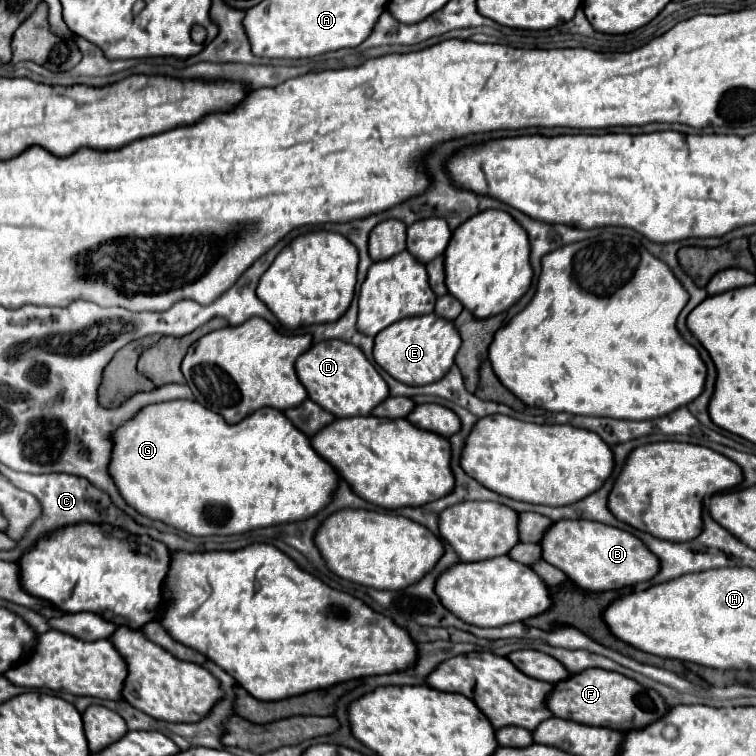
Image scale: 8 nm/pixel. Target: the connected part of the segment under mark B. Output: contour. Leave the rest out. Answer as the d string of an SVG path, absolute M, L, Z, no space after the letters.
M567 519L553 523L541 541L541 549L547 563L563 569L573 583L587 591L623 589L641 581L649 581L655 577L655 573L659 573L659 559L639 537L597 521Z

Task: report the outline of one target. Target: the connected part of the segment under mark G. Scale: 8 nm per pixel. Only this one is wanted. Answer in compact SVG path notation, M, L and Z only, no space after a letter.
M167 401L167 403L157 403L157 405L147 405L145 409L139 411L139 415L127 423L123 423L123 427L119 427L113 435L115 441L115 449L113 449L113 457L109 463L111 469L111 477L119 489L119 493L125 497L125 501L135 507L139 513L151 517L151 519L159 519L175 529L181 529L189 535L195 537L207 537L207 535L239 535L239 533L247 533L251 529L259 529L259 527L271 527L271 525L281 525L281 523L295 523L295 521L305 521L315 517L319 511L323 511L337 487L339 487L339 473L335 471L333 465L329 465L313 447L311 441L305 433L299 433L299 429L295 429L295 425L291 425L291 421L287 421L283 411L271 409L271 407L263 407L257 413L249 415L247 419L243 419L237 425L227 425L223 421L223 417L219 417L219 413L201 407L195 401Z

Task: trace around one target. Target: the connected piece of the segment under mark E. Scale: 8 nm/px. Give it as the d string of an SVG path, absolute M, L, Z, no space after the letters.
M429 313L421 317L401 319L389 325L387 329L383 329L383 333L375 337L373 357L375 363L397 381L405 385L427 385L429 381L439 381L451 369L459 345L461 345L461 337L453 321Z

